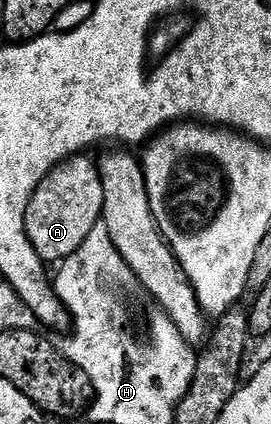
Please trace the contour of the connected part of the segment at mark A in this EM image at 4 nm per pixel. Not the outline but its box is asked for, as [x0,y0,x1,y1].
[26,156,104,263]

